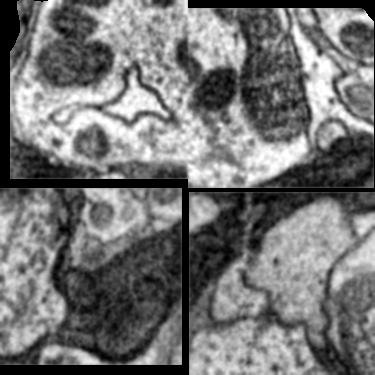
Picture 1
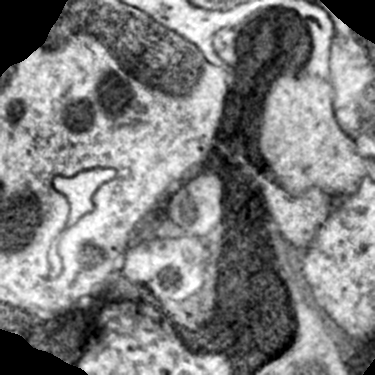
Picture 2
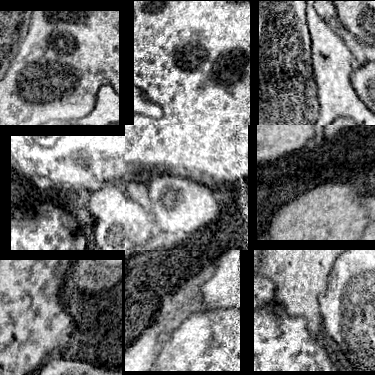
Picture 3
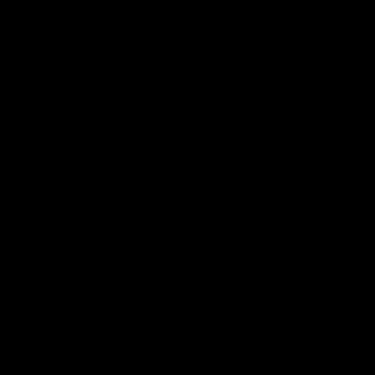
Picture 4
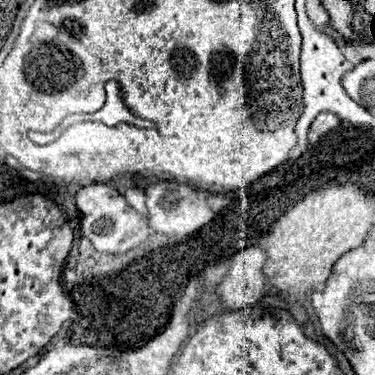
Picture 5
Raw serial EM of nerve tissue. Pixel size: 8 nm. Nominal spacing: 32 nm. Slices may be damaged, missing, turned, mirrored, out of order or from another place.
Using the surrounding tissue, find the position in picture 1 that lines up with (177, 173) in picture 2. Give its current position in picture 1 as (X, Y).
(195, 182)

